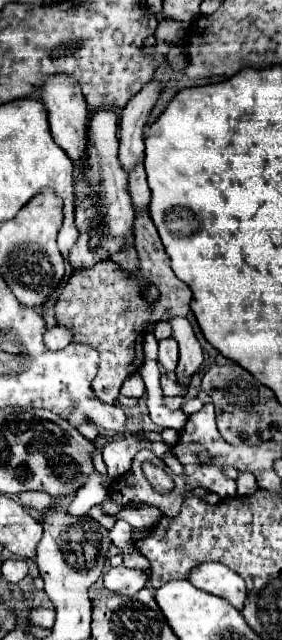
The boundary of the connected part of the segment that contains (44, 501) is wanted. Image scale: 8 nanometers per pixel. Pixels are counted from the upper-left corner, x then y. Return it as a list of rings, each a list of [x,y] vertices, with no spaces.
[[[25,491],[25,493],[19,493],[19,501],[33,509],[33,511],[39,511],[39,513],[45,513],[51,509],[51,495],[49,493],[43,493],[43,491]]]

